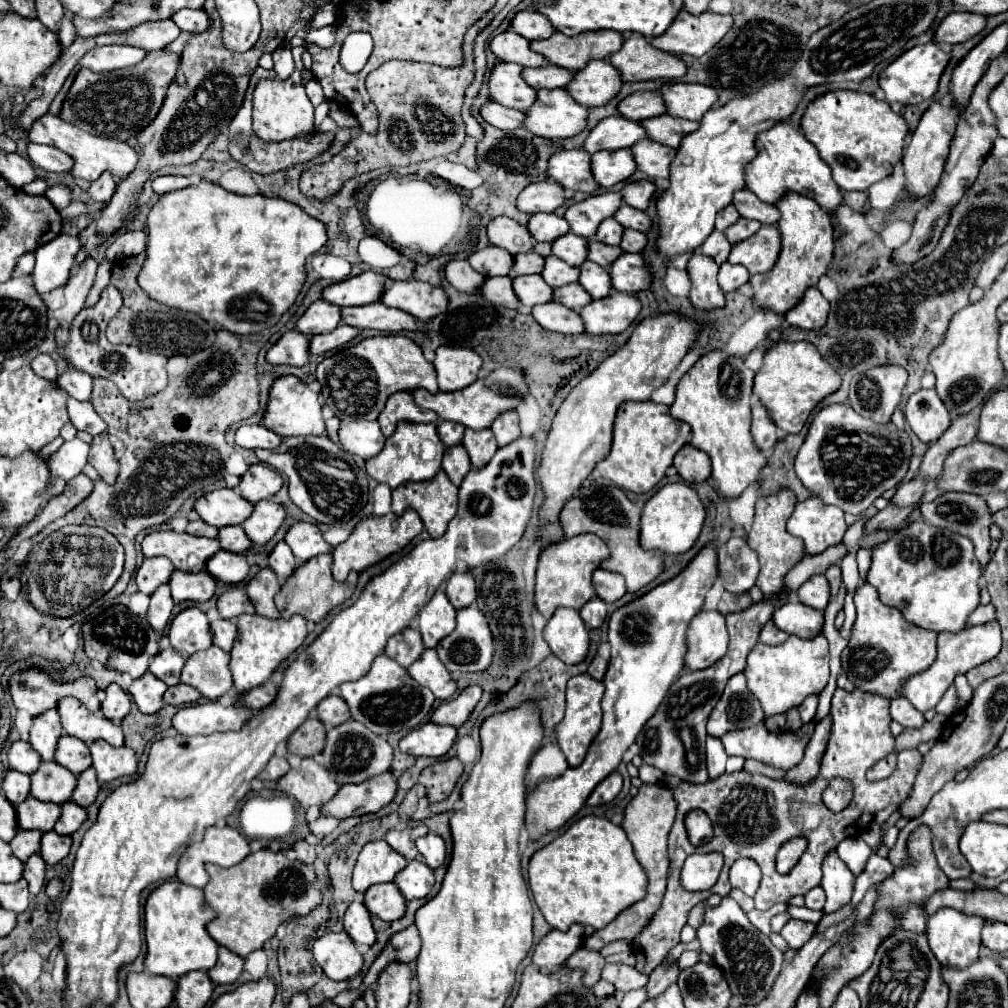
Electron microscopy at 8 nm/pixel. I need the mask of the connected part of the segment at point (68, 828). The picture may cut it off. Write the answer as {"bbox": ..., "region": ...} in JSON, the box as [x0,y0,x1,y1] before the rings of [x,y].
{"bbox":[55,803,87,835],"region":[[[65,803],[61,809],[63,809],[63,815],[59,823],[55,823],[55,831],[59,835],[73,835],[87,819],[87,811],[75,803]]]}

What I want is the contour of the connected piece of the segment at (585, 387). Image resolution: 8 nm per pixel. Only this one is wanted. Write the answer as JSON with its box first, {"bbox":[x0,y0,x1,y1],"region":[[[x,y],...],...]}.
{"bbox":[537,315,699,547],"region":[[[653,315],[637,325],[631,339],[615,355],[607,357],[591,375],[573,387],[569,397],[559,407],[537,465],[537,479],[543,491],[543,515],[539,515],[537,539],[543,547],[563,539],[559,515],[595,465],[603,461],[611,449],[613,423],[617,409],[627,401],[647,401],[651,391],[661,387],[677,369],[687,349],[695,341],[699,325],[677,315]]]}

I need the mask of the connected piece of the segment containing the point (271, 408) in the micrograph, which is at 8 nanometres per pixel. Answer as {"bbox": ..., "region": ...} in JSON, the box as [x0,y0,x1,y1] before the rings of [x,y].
{"bbox":[263,375,325,437],"region":[[[285,375],[273,381],[271,393],[269,393],[269,405],[263,417],[263,425],[281,435],[281,437],[293,437],[293,435],[323,435],[325,423],[321,417],[321,401],[319,395],[309,389],[307,383],[293,375]]]}

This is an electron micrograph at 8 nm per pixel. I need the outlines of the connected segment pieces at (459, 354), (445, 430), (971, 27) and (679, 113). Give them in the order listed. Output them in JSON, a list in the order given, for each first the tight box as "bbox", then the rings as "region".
[{"bbox":[433,347,481,391],"region":[[[439,347],[433,367],[437,371],[439,391],[459,391],[477,379],[481,357],[473,349]]]},{"bbox":[439,423,463,447],"region":[[[439,423],[439,437],[447,447],[459,445],[463,441],[463,427],[459,427],[459,423]]]},{"bbox":[935,13,987,47],"region":[[[951,13],[947,15],[935,31],[935,43],[941,47],[951,47],[957,43],[965,43],[985,29],[987,17],[977,13]]]},{"bbox":[659,83,717,121],"region":[[[669,83],[659,89],[665,99],[667,113],[689,121],[701,121],[717,103],[717,91],[701,83]]]}]

